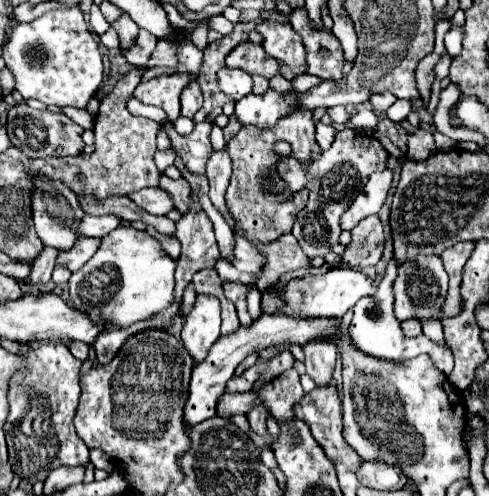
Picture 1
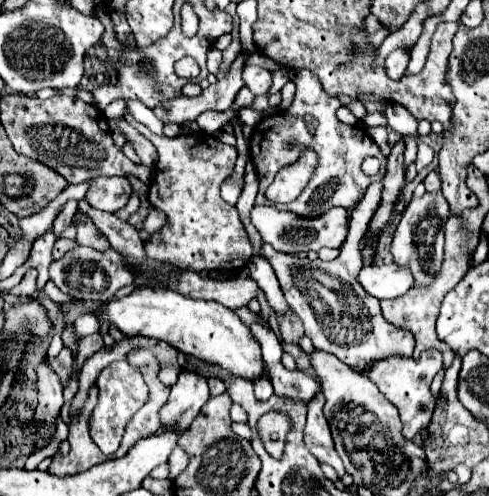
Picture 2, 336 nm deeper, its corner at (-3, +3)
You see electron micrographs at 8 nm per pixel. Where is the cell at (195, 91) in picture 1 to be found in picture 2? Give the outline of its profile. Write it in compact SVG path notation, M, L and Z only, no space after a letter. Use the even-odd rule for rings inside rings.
M231 109L223 111L223 113L219 113L219 111L207 111L207 113L201 113L201 115L197 117L197 125L199 125L201 131L205 131L205 133L209 133L209 135L215 135L215 133L219 133L219 129L221 129L231 117L233 117L233 111L231 111Z

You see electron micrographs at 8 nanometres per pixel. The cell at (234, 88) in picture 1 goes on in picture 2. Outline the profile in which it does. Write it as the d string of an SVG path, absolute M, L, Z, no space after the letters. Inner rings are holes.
M247 65L243 71L243 79L253 95L265 95L273 83L273 75L269 73L269 69L259 65Z

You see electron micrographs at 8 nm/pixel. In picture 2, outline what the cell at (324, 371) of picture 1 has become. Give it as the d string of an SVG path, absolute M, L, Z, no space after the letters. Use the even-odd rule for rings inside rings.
M319 393L319 397L315 397L309 403L303 441L305 441L307 449L317 457L319 463L331 465L337 471L339 479L343 479L343 475L345 475L343 461L333 447L333 437L331 437L331 431L329 431L327 419L323 417L323 393Z

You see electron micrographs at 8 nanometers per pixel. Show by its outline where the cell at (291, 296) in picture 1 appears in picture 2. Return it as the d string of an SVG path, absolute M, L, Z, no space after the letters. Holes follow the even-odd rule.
M365 265L359 273L359 283L377 299L395 299L413 287L413 277L407 267L391 265Z

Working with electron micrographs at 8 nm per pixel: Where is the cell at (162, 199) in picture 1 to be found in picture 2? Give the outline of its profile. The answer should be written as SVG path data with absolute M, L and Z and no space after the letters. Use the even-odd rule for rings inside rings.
M99 175L91 179L85 201L99 211L115 213L121 207L125 207L125 203L129 201L129 193L131 193L131 185L125 177Z

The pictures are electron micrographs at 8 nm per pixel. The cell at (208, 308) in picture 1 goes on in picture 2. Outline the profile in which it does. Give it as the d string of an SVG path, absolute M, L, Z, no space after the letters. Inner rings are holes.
M183 371L177 383L171 387L171 395L159 411L161 427L173 431L187 431L199 409L209 399L207 381L195 373Z

